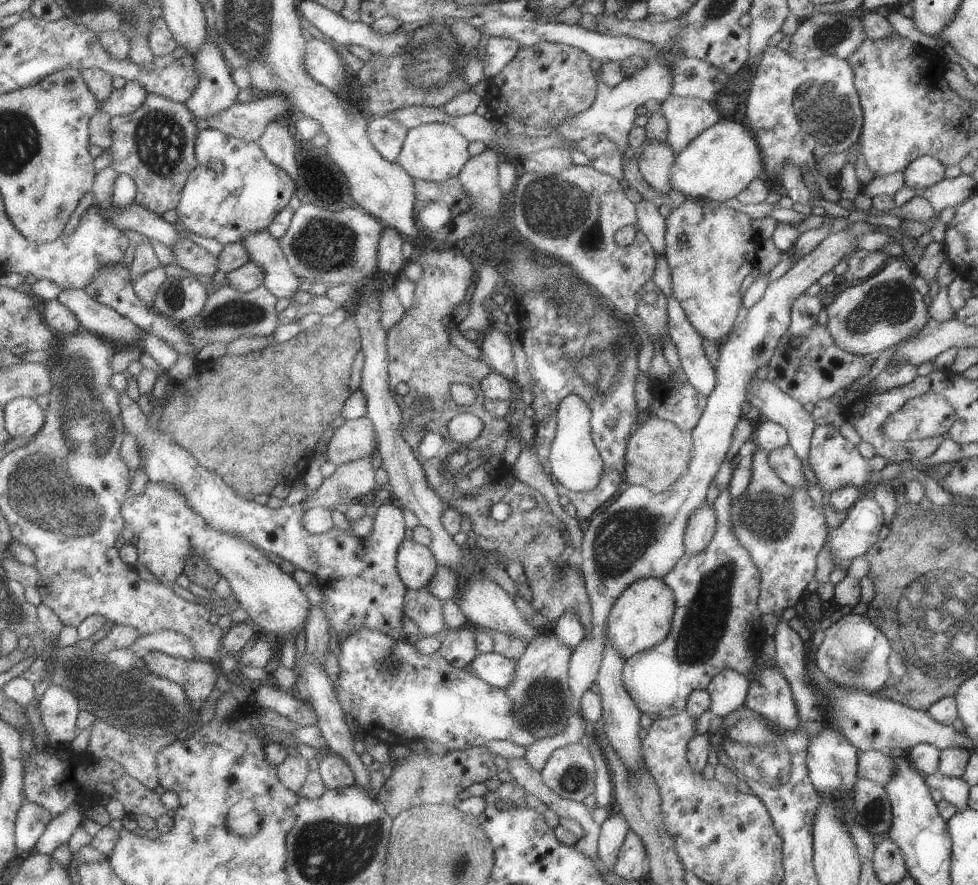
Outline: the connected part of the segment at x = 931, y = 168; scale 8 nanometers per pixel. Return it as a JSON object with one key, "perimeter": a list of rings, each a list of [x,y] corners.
{"perimeter":[[[921,156],[903,170],[906,186],[926,190],[945,179],[945,166],[933,156]]]}

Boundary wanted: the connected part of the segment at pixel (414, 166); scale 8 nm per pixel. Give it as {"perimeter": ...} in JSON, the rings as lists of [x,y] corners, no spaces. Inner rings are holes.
{"perimeter":[[[444,123],[423,124],[420,128],[409,131],[399,162],[416,179],[443,183],[459,177],[472,160],[470,142],[471,140],[468,140],[456,126]]]}

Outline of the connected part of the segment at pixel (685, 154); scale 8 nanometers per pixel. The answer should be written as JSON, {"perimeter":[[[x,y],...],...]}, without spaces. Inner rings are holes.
{"perimeter":[[[722,118],[715,125],[698,134],[680,154],[675,154],[675,156],[670,173],[673,188],[700,202],[707,203],[711,200],[725,202],[737,197],[740,192],[748,188],[748,184],[752,184],[757,178],[765,176],[764,160],[762,160],[762,152],[756,138],[752,136],[748,127],[728,118]]]}

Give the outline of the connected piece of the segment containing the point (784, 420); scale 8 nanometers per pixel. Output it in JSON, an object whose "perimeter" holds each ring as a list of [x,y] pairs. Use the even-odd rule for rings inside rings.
{"perimeter":[[[756,374],[752,376],[752,382],[750,382],[750,386],[748,386],[746,400],[750,402],[752,406],[756,406],[760,414],[786,429],[790,438],[789,445],[794,449],[796,456],[798,456],[804,464],[808,464],[812,434],[814,434],[814,429],[816,428],[812,413],[810,414],[810,412],[806,411],[803,404],[800,404],[797,400],[794,400],[794,398],[790,398],[788,394],[782,392],[782,390],[776,386],[776,383],[770,382],[768,379],[758,380]]]}

